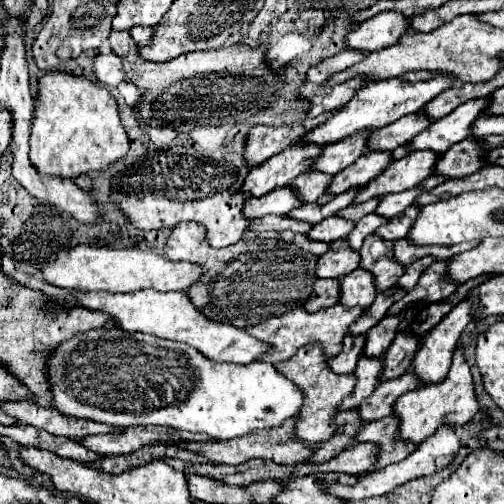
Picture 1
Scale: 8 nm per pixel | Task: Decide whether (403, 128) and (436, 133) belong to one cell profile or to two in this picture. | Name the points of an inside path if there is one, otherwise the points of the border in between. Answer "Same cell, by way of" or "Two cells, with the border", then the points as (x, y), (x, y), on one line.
Two cells, with the border (407, 144), (414, 137), (416, 137), (416, 135), (419, 135), (422, 131), (424, 131), (424, 129), (430, 127), (431, 122)

